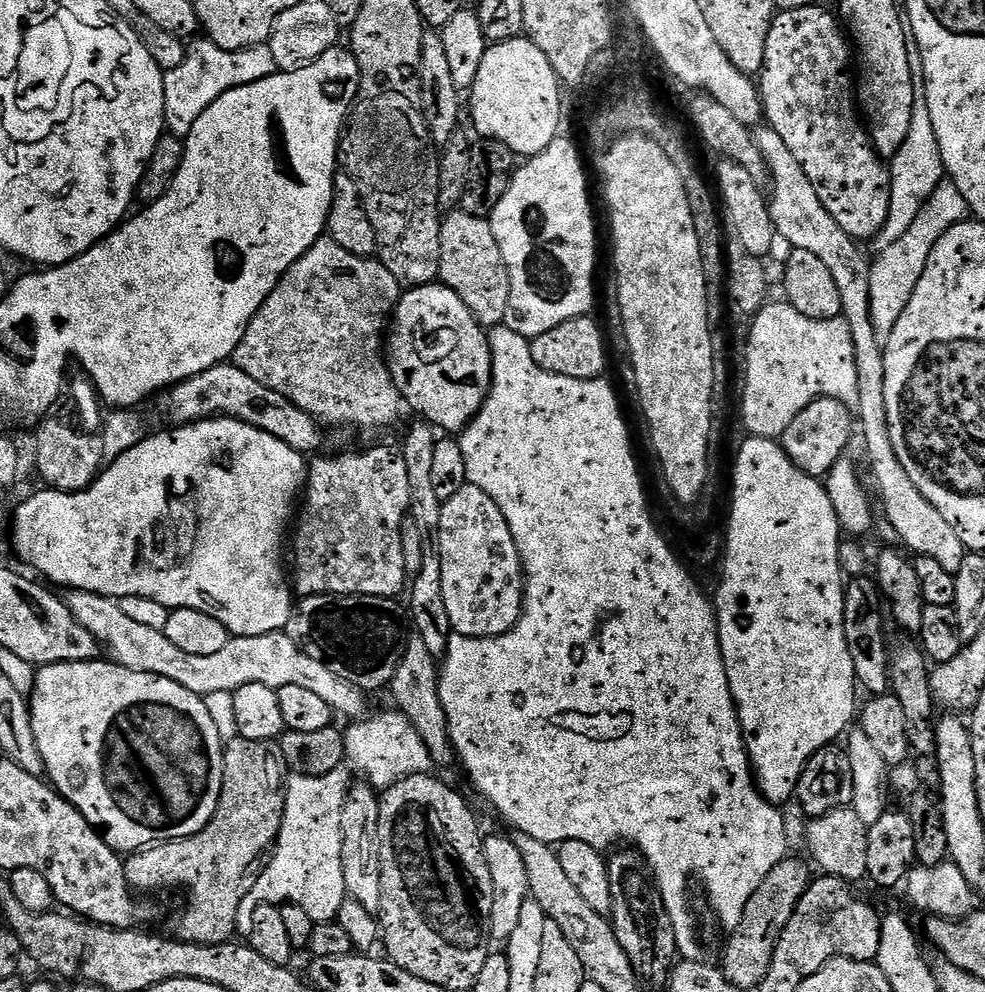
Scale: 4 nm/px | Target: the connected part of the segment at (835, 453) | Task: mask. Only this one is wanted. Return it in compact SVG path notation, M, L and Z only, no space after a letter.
M823 396L821 400L810 402L810 406L806 406L790 426L786 426L782 437L784 453L798 470L817 478L827 477L828 471L847 453L844 451L852 440L852 428L854 432L854 416L849 405Z

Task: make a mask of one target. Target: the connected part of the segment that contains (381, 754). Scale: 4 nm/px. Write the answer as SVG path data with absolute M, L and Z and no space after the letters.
M398 710L391 711L380 712L377 716L368 714L355 722L349 723L352 725L349 726L348 732L346 728L346 735L344 736L344 755L347 763L349 765L352 763L364 775L361 777L377 790L383 790L391 784L396 784L403 776L419 776L427 773L430 768L429 761L422 758L422 748L417 741L416 732L412 725Z

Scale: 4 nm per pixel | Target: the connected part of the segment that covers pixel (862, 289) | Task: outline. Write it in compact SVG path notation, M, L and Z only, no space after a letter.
M760 126L755 129L754 139L762 158L765 169L772 172L772 194L767 201L769 216L775 233L782 235L798 250L810 250L830 270L834 282L838 285L838 294L844 307L842 319L847 322L854 342L854 362L858 366L858 398L854 405L858 417L858 428L864 431L864 448L868 451L868 464L872 467L872 476L876 479L876 488L880 491L880 500L884 503L883 515L894 530L900 535L899 543L909 553L916 556L929 556L938 562L943 569L952 572L962 566L962 558L966 549L962 538L954 534L954 528L918 490L910 478L906 478L906 470L894 454L894 446L890 446L890 434L886 422L886 398L884 397L884 350L878 329L872 322L872 299L870 298L870 282L872 274L869 261L864 261L860 253L861 245L830 218L826 206L818 198L810 178L806 178L806 170L798 166L798 158L790 154L786 142L771 126Z

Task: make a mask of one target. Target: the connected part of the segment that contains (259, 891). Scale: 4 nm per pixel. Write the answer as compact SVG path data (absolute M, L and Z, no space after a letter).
M344 770L325 776L289 775L288 792L283 793L284 817L280 823L280 839L271 853L272 868L265 867L252 888L251 899L256 902L287 902L296 904L317 924L335 921L342 902L348 896L346 878L342 878L342 842L340 841L340 815L344 798L348 795L350 779Z

